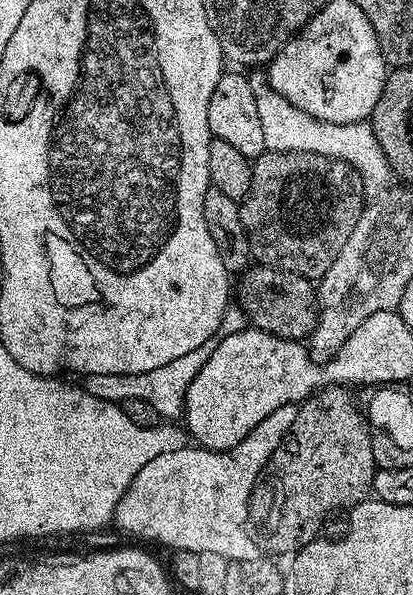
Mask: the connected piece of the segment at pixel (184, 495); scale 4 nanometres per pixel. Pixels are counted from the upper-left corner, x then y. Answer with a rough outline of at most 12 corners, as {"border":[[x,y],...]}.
{"border":[[295,424],[155,456],[116,525],[170,551],[255,560],[249,497]]}

